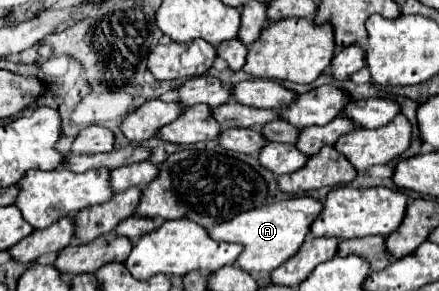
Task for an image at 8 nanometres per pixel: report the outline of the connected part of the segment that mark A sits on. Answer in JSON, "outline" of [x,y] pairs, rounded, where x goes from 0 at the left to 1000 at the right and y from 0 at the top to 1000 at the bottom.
{"outline":[[[679,674],[679,680],[656,680],[642,694],[620,694],[601,701],[579,722],[560,722],[556,735],[542,735],[538,749],[506,763],[501,777],[487,777],[474,790],[478,818],[501,825],[501,832],[538,832],[551,838],[556,859],[547,866],[538,914],[565,942],[579,935],[620,935],[629,928],[642,900],[651,900],[683,838],[692,832],[697,804],[706,797],[706,770],[715,763],[720,735],[729,735],[729,694],[706,680],[706,674]]]}

